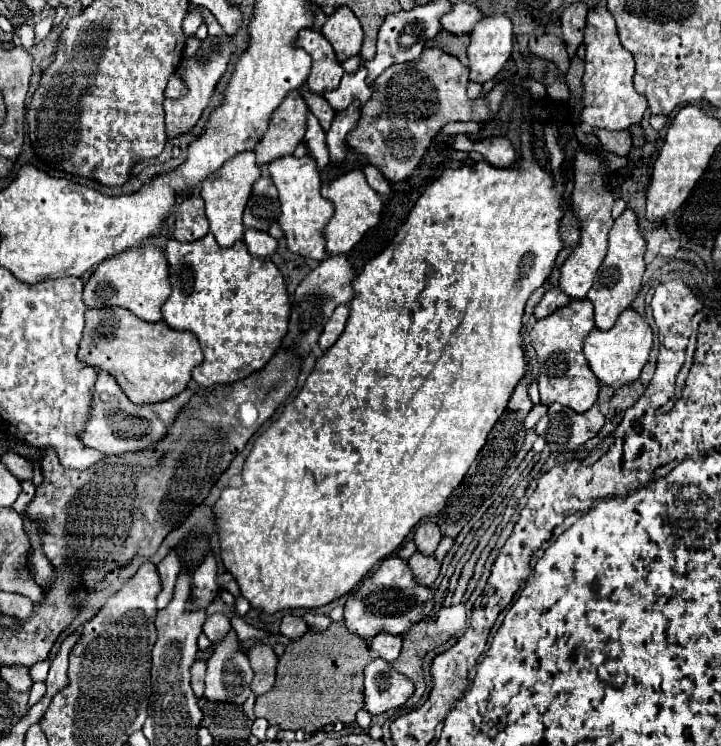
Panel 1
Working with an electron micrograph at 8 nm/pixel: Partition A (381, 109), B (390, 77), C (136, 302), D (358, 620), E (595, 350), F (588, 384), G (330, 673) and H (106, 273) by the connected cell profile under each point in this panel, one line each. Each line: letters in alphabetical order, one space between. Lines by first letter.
A B
C H
D
E
F
G

